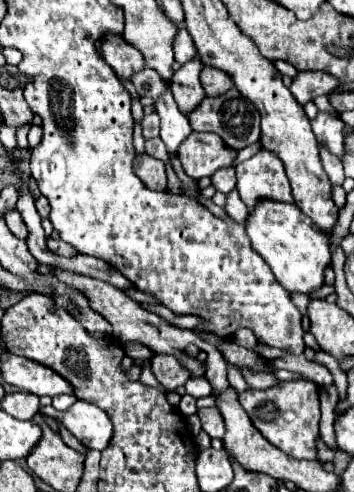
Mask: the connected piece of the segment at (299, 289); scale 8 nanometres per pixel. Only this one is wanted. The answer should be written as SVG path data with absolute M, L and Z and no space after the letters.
M262 201L246 221L246 233L254 251L268 263L276 281L290 293L314 293L324 285L324 269L330 265L328 237L296 205Z

